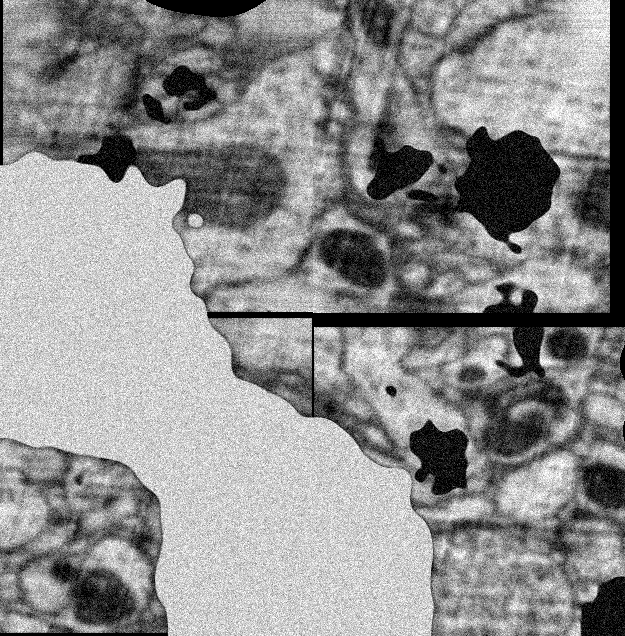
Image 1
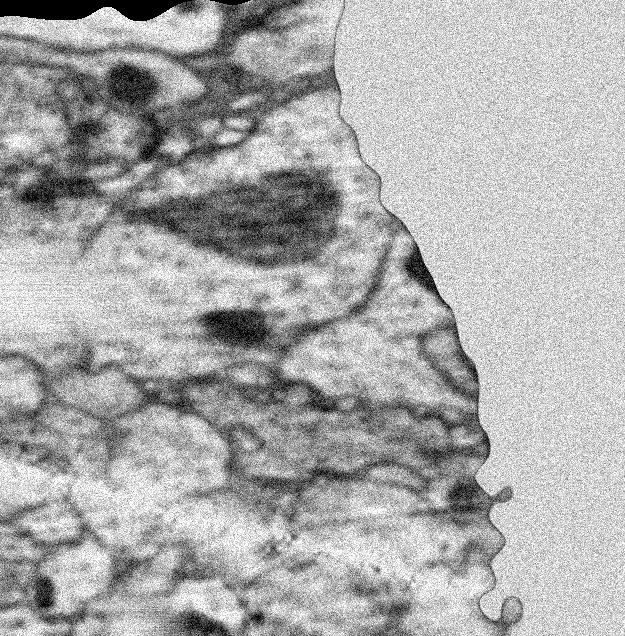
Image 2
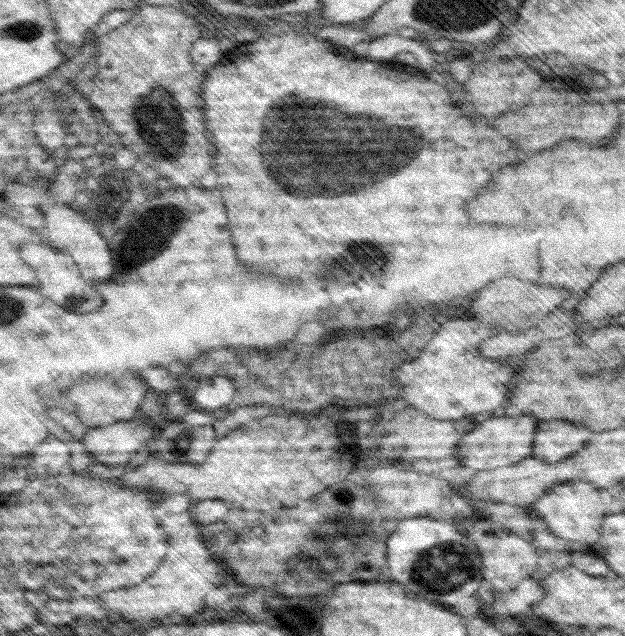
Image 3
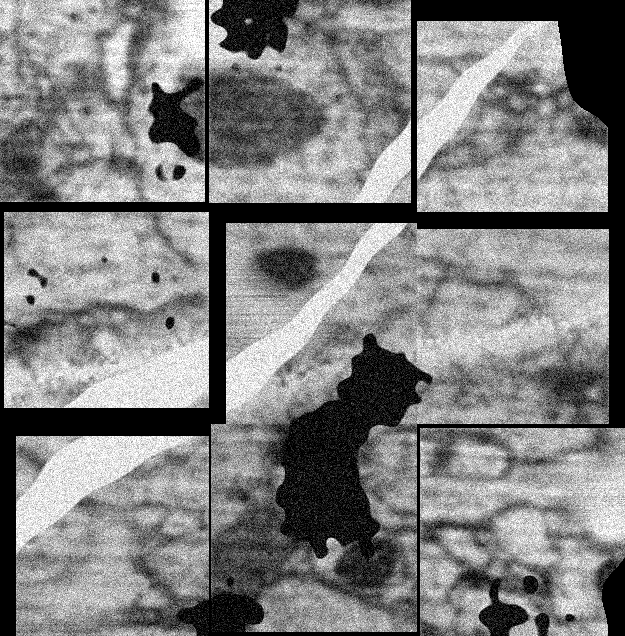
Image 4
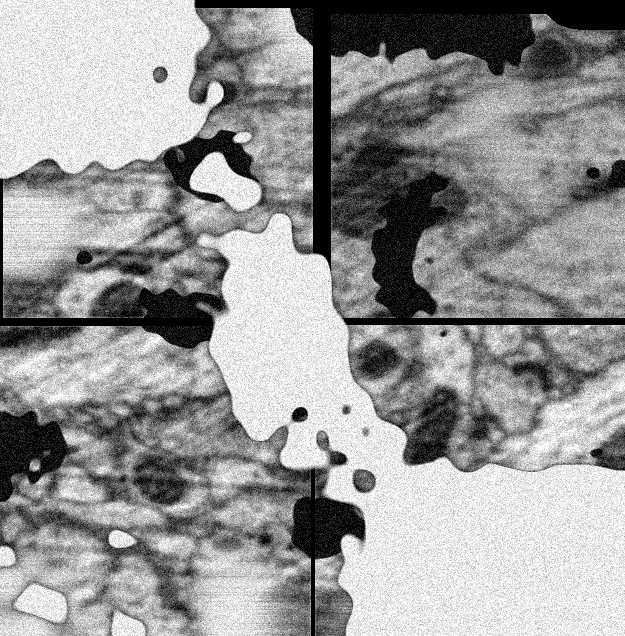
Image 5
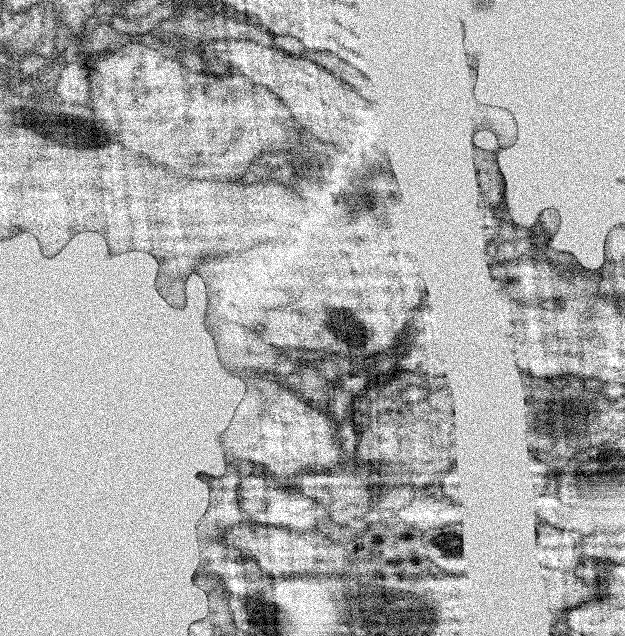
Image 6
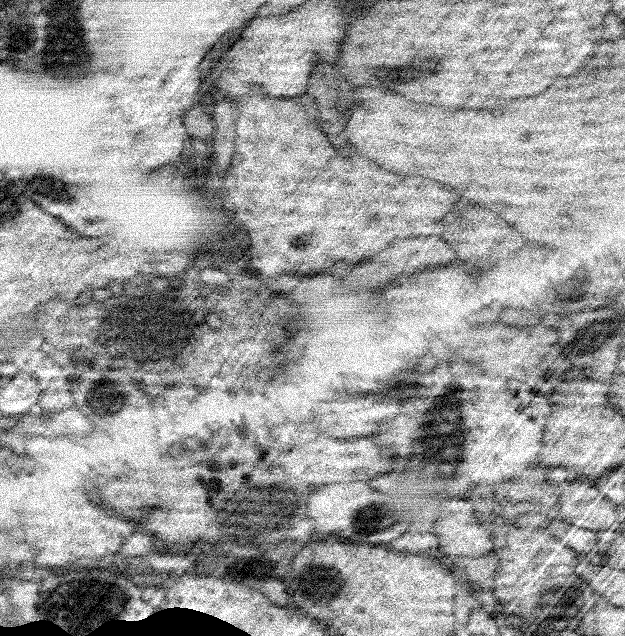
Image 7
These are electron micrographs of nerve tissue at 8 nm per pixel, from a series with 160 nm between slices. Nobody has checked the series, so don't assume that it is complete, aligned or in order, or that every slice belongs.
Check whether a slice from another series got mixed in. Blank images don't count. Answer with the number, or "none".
none

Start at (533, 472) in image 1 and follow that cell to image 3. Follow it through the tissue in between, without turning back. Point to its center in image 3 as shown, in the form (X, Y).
(12, 423)

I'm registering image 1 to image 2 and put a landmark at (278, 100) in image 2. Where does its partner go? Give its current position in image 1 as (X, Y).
(259, 69)

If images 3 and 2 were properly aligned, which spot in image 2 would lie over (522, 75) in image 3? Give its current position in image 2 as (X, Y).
(85, 162)

